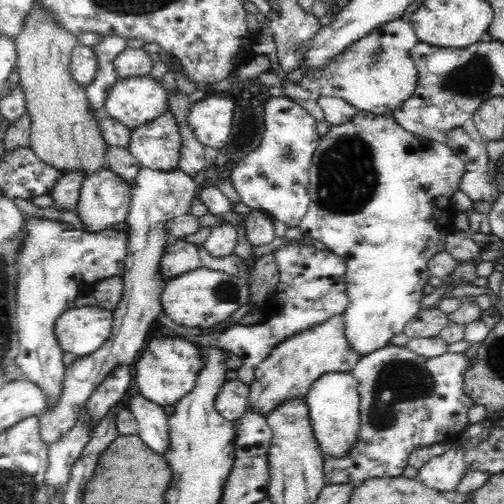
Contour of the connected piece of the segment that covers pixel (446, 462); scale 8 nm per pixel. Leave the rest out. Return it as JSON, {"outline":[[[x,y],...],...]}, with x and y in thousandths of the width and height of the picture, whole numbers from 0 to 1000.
{"outline":[[[903,887],[845,915],[829,931],[827,952],[867,976],[903,974],[925,935],[923,893]]]}

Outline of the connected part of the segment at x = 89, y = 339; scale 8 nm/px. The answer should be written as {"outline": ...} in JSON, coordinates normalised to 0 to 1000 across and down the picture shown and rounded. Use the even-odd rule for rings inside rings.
{"outline":[[[194,605],[129,615],[109,635],[107,659],[127,698],[165,708],[190,698],[222,659],[224,623]]]}

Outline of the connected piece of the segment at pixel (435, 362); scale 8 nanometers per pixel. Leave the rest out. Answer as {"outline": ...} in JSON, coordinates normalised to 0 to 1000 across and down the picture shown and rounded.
{"outline":[[[776,683],[734,702],[716,704],[696,734],[710,760],[716,790],[712,869],[688,903],[643,911],[645,960],[710,962],[734,946],[788,946],[812,923],[813,899],[825,889],[907,877],[923,849],[933,843],[929,817],[940,804],[917,774],[921,744],[933,720],[921,698],[843,708],[817,698],[806,687]]]}

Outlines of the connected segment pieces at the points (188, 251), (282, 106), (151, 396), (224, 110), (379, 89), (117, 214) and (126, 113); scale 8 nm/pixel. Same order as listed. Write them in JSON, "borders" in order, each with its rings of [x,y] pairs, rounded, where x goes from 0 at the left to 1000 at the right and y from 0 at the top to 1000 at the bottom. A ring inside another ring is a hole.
{"borders":[[[[359,470],[333,484],[317,518],[315,540],[325,562],[333,562],[363,540],[403,528],[393,510],[391,486]]],[[[538,190],[524,206],[524,234],[528,236],[526,258],[516,290],[460,329],[458,363],[488,409],[532,419],[542,433],[552,433],[569,450],[593,448],[617,399],[609,383],[609,369],[613,367],[613,333],[619,325],[619,312],[635,282],[635,266],[627,260],[631,242],[607,216],[571,190]]],[[[353,663],[308,669],[290,681],[270,718],[270,766],[286,790],[317,804],[347,804],[389,762],[397,734],[405,730],[401,687]]],[[[411,187],[383,206],[373,246],[405,292],[440,296],[454,278],[460,230],[464,202],[456,194]]],[[[788,38],[758,48],[716,79],[702,83],[698,93],[687,95],[679,109],[659,115],[653,131],[637,137],[631,145],[603,151],[589,169],[603,175],[607,183],[619,181],[627,196],[631,192],[677,194],[704,210],[708,218],[742,226],[780,220],[784,214],[798,210],[798,204],[821,187],[821,177],[829,171],[829,139],[815,113],[815,101],[829,83],[821,54],[810,38]]],[[[196,333],[190,337],[190,341],[175,347],[163,363],[157,385],[157,399],[151,413],[161,440],[169,446],[169,456],[163,458],[196,462],[208,458],[210,454],[224,452],[224,448],[234,448],[234,444],[242,444],[242,440],[248,440],[256,423],[260,389],[260,365],[254,365],[250,359],[246,359],[246,355],[242,355],[242,351],[238,351],[238,347],[234,347],[234,343],[226,343],[218,335]]],[[[262,151],[230,159],[230,165],[214,181],[204,226],[234,238],[254,254],[276,254],[286,244],[321,230],[333,214],[333,181],[323,175],[317,159],[294,151]]]]}

